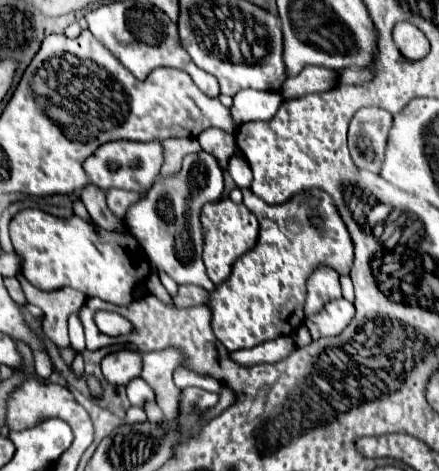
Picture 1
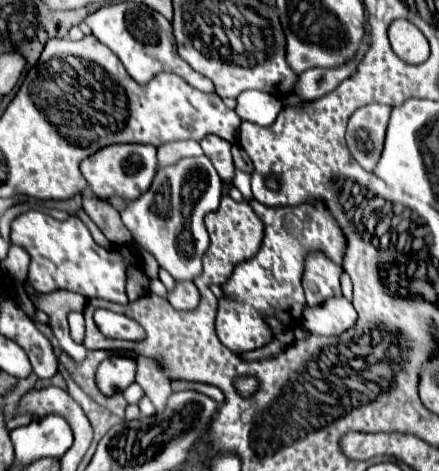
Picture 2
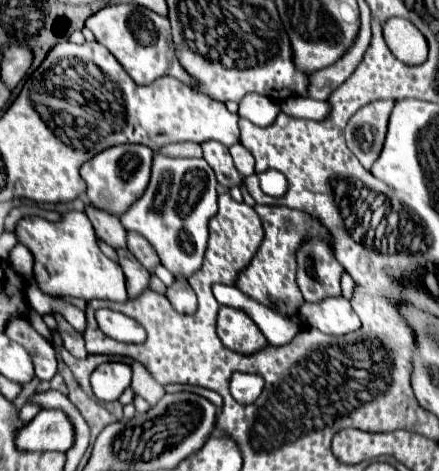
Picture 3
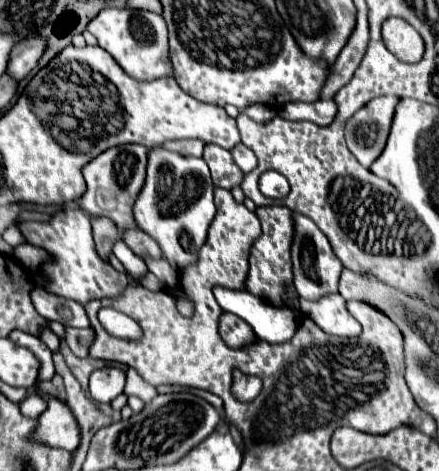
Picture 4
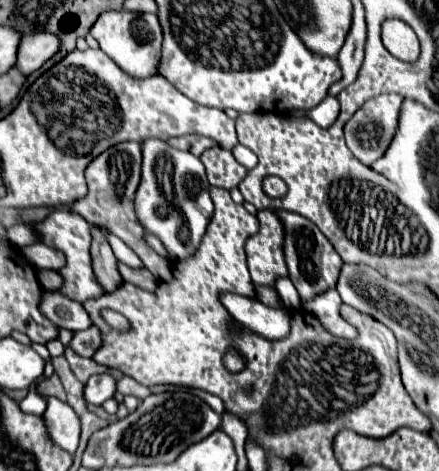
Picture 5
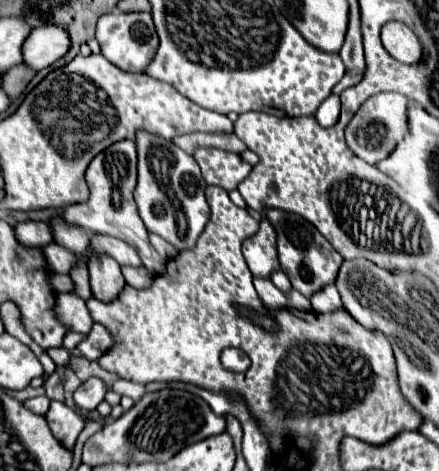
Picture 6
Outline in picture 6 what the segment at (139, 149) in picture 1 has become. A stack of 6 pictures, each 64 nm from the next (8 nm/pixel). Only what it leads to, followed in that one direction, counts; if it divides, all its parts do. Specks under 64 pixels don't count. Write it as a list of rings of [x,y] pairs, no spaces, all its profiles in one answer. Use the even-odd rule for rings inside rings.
[[[120,140],[110,148],[106,148],[104,152],[100,152],[86,170],[86,182],[90,188],[88,202],[64,208],[64,212],[60,214],[64,222],[84,228],[88,232],[110,234],[132,244],[138,250],[143,266],[151,275],[163,274],[166,270],[165,261],[150,244],[149,232],[140,220],[132,198],[132,192],[136,188],[136,144],[132,140]],[[136,228],[140,230],[138,234]]]

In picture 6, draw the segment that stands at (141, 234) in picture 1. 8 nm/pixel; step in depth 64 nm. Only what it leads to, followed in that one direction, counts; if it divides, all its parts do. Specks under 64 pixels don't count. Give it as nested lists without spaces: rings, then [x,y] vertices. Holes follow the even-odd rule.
[[[136,132],[136,150],[138,186],[134,190],[134,198],[146,230],[162,236],[178,250],[194,248],[210,216],[210,208],[204,196],[206,182],[196,160],[170,140],[152,136],[148,132]]]

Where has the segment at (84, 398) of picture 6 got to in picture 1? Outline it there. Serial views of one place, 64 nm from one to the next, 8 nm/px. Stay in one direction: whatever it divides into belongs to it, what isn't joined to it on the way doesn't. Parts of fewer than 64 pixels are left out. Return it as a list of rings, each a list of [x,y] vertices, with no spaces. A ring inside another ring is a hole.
[[[132,350],[114,352],[102,360],[104,380],[114,386],[126,386],[130,380],[138,378],[140,368],[142,368],[142,354]]]

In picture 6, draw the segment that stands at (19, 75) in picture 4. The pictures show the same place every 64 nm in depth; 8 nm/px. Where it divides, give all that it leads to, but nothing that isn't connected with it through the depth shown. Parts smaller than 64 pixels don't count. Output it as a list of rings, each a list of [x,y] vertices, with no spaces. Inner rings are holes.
[[[56,24],[34,28],[24,42],[24,62],[34,68],[42,70],[58,62],[70,50],[70,36],[64,28],[56,28]]]

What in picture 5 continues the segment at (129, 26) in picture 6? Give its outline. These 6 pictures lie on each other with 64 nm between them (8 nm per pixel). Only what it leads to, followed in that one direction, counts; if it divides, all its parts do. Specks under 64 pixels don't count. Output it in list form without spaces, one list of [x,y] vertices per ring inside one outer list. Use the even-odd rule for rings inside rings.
[[[104,12],[90,34],[98,40],[100,50],[106,52],[124,72],[136,78],[148,78],[156,74],[156,66],[160,62],[160,46],[162,46],[162,30],[156,14],[140,14],[140,12]]]

